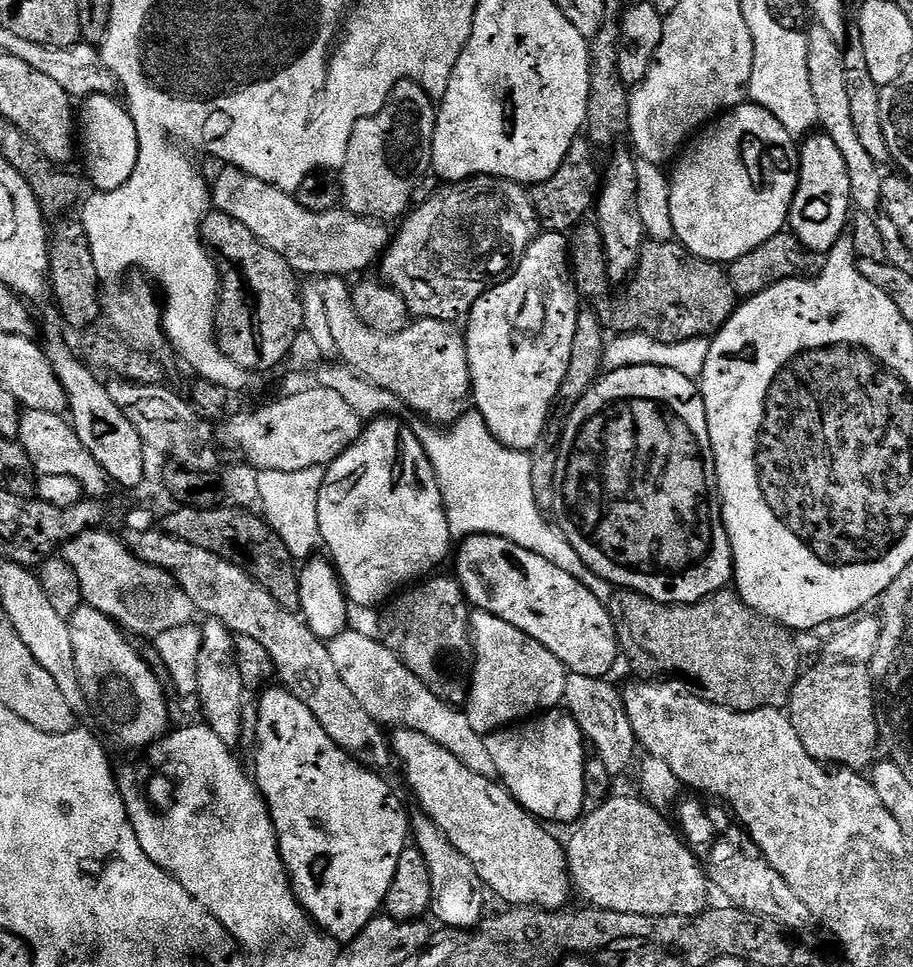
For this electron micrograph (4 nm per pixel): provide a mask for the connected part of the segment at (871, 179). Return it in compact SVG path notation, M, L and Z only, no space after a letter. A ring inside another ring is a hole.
M813 23L811 27L806 32L808 65L810 66L810 90L814 94L814 102L818 105L819 127L823 135L829 136L834 146L838 146L838 151L846 160L853 207L877 219L882 212L880 202L884 174L881 165L876 164L870 154L866 154L866 149L858 139L854 122L850 118L850 102L846 98L846 70L842 70L844 48L838 42L834 42L834 38L830 38L830 34L822 30L820 24Z

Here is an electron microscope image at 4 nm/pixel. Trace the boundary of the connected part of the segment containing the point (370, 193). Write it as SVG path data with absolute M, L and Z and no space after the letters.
M403 80L398 82L398 86L394 86L386 106L382 106L376 116L362 118L362 122L354 126L350 134L350 146L346 146L346 162L338 172L342 204L347 211L381 222L392 222L395 216L403 217L409 211L413 203L412 195L415 194L424 171L429 171L432 162L432 139L437 111L432 97L426 94L426 90L422 90L420 84L414 83L413 80Z

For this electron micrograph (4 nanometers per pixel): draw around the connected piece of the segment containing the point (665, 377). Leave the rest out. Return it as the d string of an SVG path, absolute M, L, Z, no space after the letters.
M630 366L622 370L614 370L613 372L605 371L600 379L592 385L591 390L579 400L576 408L570 414L568 425L564 431L564 437L560 443L560 457L558 458L558 470L554 478L554 520L558 525L564 537L570 542L570 546L574 546L574 550L578 550L578 555L582 557L582 562L586 562L586 566L590 566L590 570L594 570L594 574L598 574L603 580L610 581L613 586L620 590L629 592L641 592L644 596L649 596L652 600L657 600L663 604L693 604L702 598L706 598L715 592L723 592L733 583L734 569L732 567L732 547L728 541L728 535L724 529L724 519L720 517L720 494L716 490L716 457L714 449L710 442L710 430L706 422L706 406L704 399L700 393L700 385L695 379L678 374L675 370L666 370L658 366Z

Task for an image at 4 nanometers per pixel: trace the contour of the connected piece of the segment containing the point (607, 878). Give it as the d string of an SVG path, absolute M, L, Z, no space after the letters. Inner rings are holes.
M617 794L609 795L608 799L597 803L596 808L587 813L575 825L576 833L569 840L566 840L566 855L568 858L568 874L572 878L573 889L587 902L591 907L601 908L602 910L610 910L611 912L621 912L622 914L642 914L643 916L670 916L684 915L686 917L697 916L709 907L708 890L710 891L710 883L705 875L705 869L702 867L701 861L696 861L697 854L691 847L686 846L682 839L681 833L672 829L670 821L664 817L665 813L661 809L653 808L647 800L636 796L616 796Z

